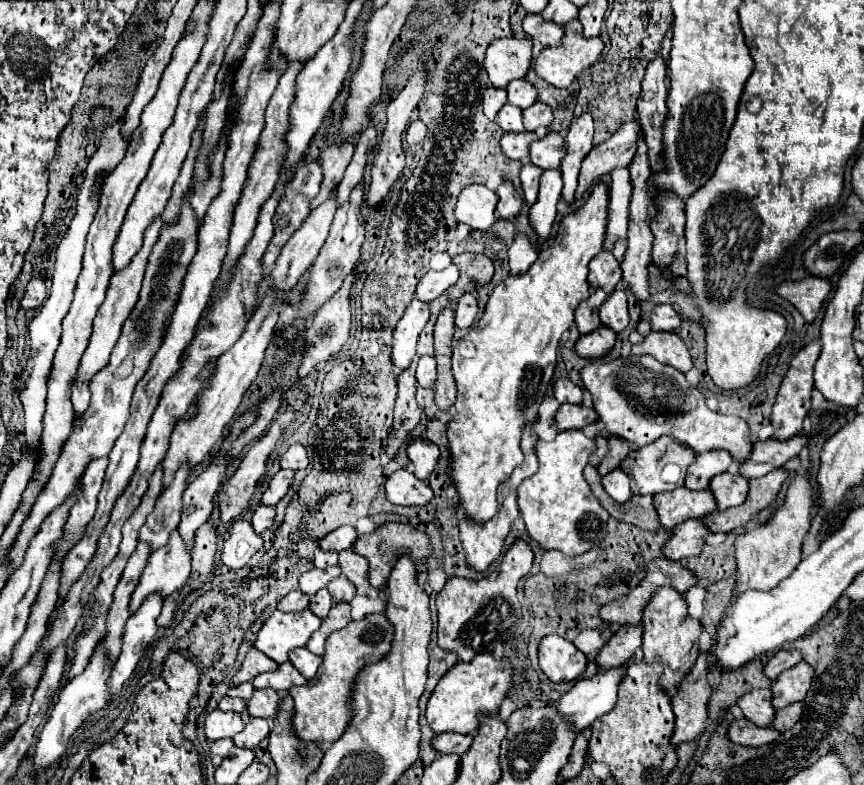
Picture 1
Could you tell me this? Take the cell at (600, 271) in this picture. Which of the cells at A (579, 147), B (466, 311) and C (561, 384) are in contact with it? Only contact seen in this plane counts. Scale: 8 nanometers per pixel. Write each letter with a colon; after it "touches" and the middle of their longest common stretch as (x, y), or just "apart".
A: apart
B: apart
C: apart

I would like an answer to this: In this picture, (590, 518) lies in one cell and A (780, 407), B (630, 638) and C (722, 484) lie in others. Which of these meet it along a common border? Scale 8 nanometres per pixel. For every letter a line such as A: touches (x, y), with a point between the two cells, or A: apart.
A: apart
B: apart
C: apart

